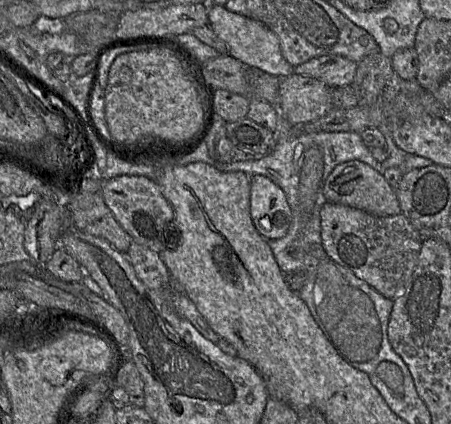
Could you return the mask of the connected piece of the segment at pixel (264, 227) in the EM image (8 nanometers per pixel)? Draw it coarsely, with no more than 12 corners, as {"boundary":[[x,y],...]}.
{"boundary":[[250,176],[250,215],[266,240],[292,221],[284,191]]}

